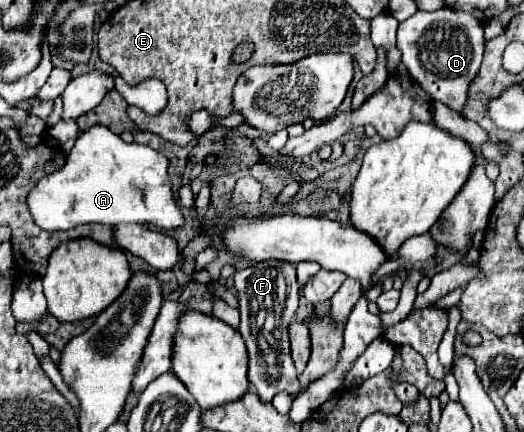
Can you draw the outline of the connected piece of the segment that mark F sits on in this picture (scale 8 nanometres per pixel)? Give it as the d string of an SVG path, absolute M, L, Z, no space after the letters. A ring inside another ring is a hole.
M267 261L251 263L235 273L235 287L241 311L239 333L245 339L249 351L249 383L255 387L263 401L271 401L279 391L299 393L301 385L297 371L289 355L287 327L299 305L299 283L295 277L295 265Z

